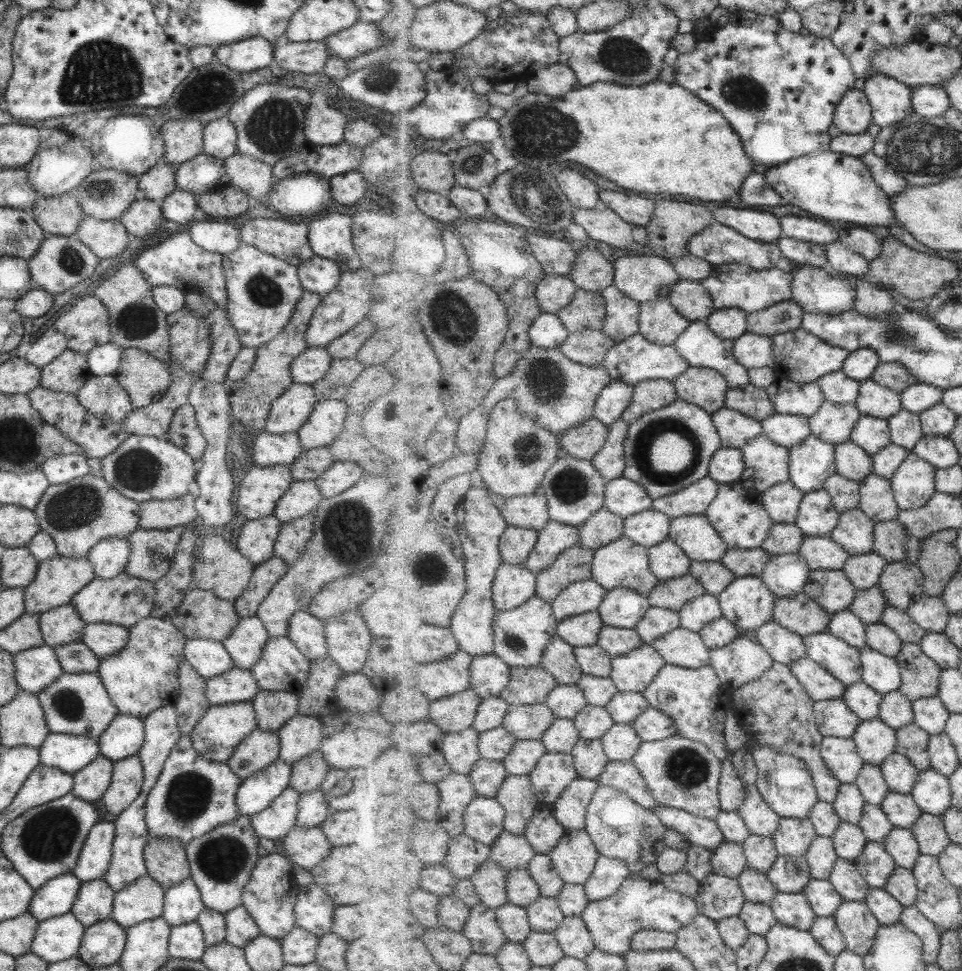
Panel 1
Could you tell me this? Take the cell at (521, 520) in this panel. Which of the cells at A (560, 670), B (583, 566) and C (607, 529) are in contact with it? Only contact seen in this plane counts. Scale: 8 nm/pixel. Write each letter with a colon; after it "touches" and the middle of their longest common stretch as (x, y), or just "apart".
A: apart
B: apart
C: apart

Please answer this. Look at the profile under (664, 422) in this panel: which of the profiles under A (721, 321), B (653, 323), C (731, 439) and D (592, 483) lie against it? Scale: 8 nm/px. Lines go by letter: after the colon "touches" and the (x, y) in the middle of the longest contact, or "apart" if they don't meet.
A: apart
B: apart
C: touches (716, 429)
D: apart

